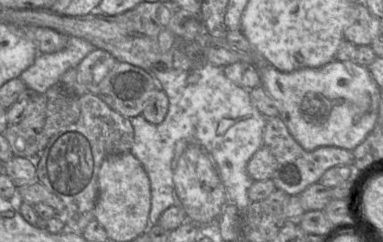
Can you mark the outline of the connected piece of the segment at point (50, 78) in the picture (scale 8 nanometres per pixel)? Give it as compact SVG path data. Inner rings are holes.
M68 37L63 50L38 54L34 63L19 78L28 88L44 95L52 86L59 84L60 77L68 69L77 68L83 58L95 49L97 48L85 39Z

